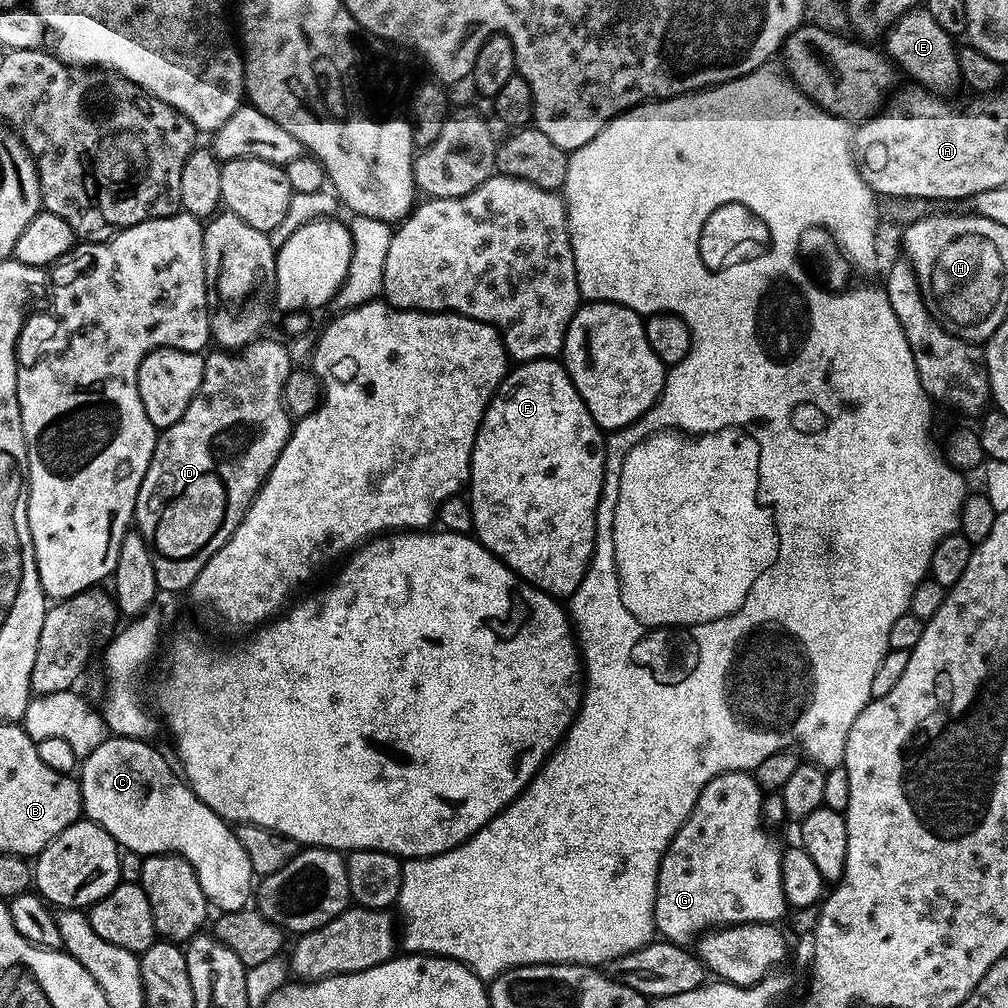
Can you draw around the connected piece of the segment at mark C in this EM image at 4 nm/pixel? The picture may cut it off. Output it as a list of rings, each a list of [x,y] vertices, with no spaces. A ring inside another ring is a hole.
[[[109,735],[97,749],[93,750],[89,756],[82,760],[78,768],[78,779],[80,782],[80,797],[84,803],[83,815],[87,819],[92,820],[95,824],[101,824],[106,831],[116,839],[116,843],[121,849],[137,852],[140,856],[161,856],[164,852],[170,852],[173,856],[181,856],[186,858],[186,862],[190,862],[190,866],[194,866],[194,874],[198,874],[198,882],[202,882],[202,890],[209,898],[216,896],[232,896],[235,892],[251,893],[254,888],[254,873],[250,866],[250,858],[246,858],[246,850],[242,850],[241,844],[238,842],[235,831],[230,827],[229,821],[224,820],[215,812],[210,810],[210,806],[206,806],[206,802],[202,802],[195,796],[192,789],[179,775],[172,773],[172,768],[168,765],[168,760],[147,740],[137,740],[134,736],[118,736]]]

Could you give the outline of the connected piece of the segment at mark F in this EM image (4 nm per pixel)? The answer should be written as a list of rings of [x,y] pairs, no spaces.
[[[559,359],[526,360],[517,363],[505,376],[498,390],[492,395],[492,401],[484,412],[480,429],[472,451],[472,475],[470,477],[470,503],[474,518],[474,535],[484,547],[491,550],[511,572],[521,576],[527,584],[541,588],[549,596],[570,598],[584,581],[588,565],[592,562],[592,552],[596,548],[596,511],[600,505],[600,496],[604,492],[604,454],[606,451],[605,433],[596,425],[586,402],[578,394],[568,369]]]

